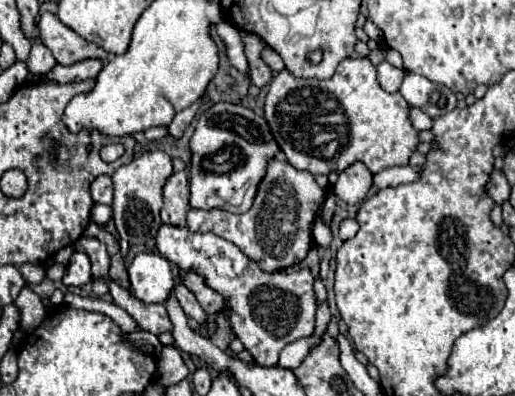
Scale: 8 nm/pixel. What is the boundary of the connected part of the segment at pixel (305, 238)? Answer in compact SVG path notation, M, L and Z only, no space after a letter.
M276 156L268 164L268 172L260 182L256 200L246 214L230 214L222 210L190 210L186 226L192 232L214 232L234 242L250 260L258 262L264 272L278 272L298 266L312 246L310 226L324 204L324 190L310 172L296 170L286 158Z

